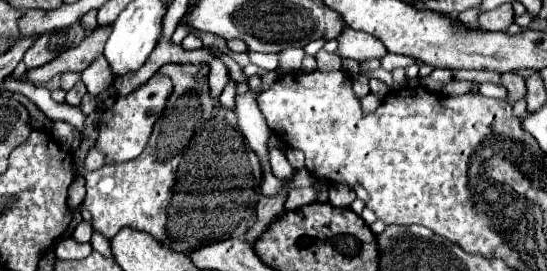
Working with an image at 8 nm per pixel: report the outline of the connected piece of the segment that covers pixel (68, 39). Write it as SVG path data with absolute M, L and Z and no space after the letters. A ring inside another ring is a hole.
M54 29L52 33L44 33L44 37L38 37L36 43L26 51L24 63L28 69L40 67L44 63L50 63L56 59L62 51L70 49L74 45L74 29Z

